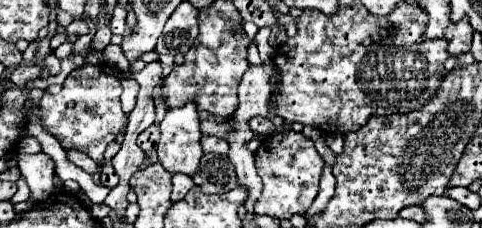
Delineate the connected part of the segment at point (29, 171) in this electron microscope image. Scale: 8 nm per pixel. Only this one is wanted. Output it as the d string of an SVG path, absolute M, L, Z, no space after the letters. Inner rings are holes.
M18 154L18 168L26 184L30 186L30 200L44 202L54 194L54 162L48 154Z

